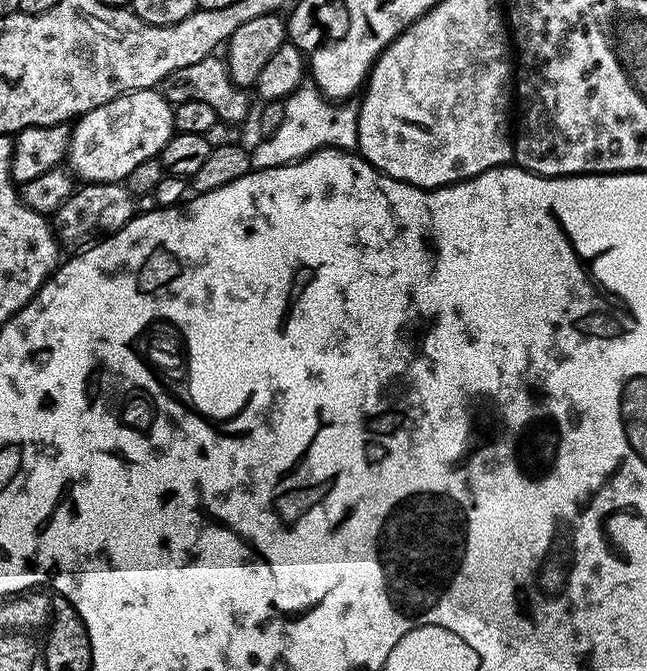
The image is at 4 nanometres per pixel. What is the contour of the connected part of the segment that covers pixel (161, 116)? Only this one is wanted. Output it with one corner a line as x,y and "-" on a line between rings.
140,88
136,92
127,92
94,110
90,110
75,121
72,141
66,157
67,167
79,179
81,176
81,181
84,182
114,184
127,181
130,170
134,170
134,166
159,157
166,142
174,135
173,111
173,105
169,104
167,98
156,88

